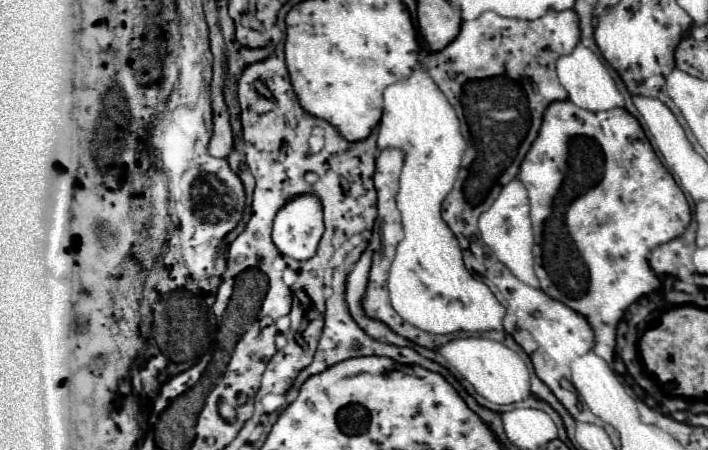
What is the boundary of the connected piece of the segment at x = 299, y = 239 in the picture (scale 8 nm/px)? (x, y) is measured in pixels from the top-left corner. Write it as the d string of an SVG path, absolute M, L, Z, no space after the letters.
M302 194L290 198L276 214L274 226L272 226L272 242L276 248L294 258L294 260L308 260L314 256L316 246L324 234L324 222L322 222L322 202L314 194Z

